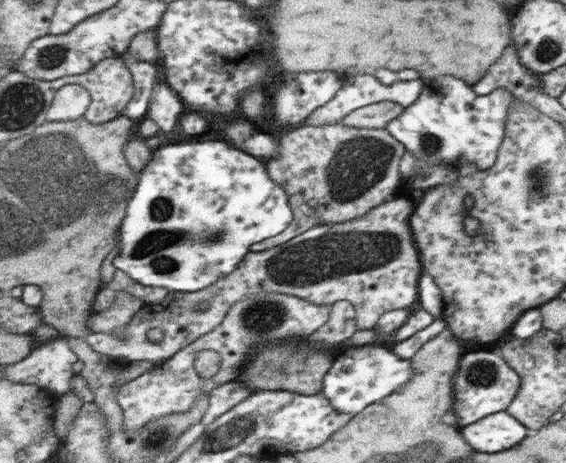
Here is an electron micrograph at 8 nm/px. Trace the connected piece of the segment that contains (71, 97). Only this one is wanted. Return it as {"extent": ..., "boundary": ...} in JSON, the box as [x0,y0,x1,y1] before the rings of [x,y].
{"extent":[47,84,93,122],"boundary":[[[69,84],[56,93],[47,112],[48,122],[78,120],[87,114],[93,101],[92,93],[81,84]]]}

